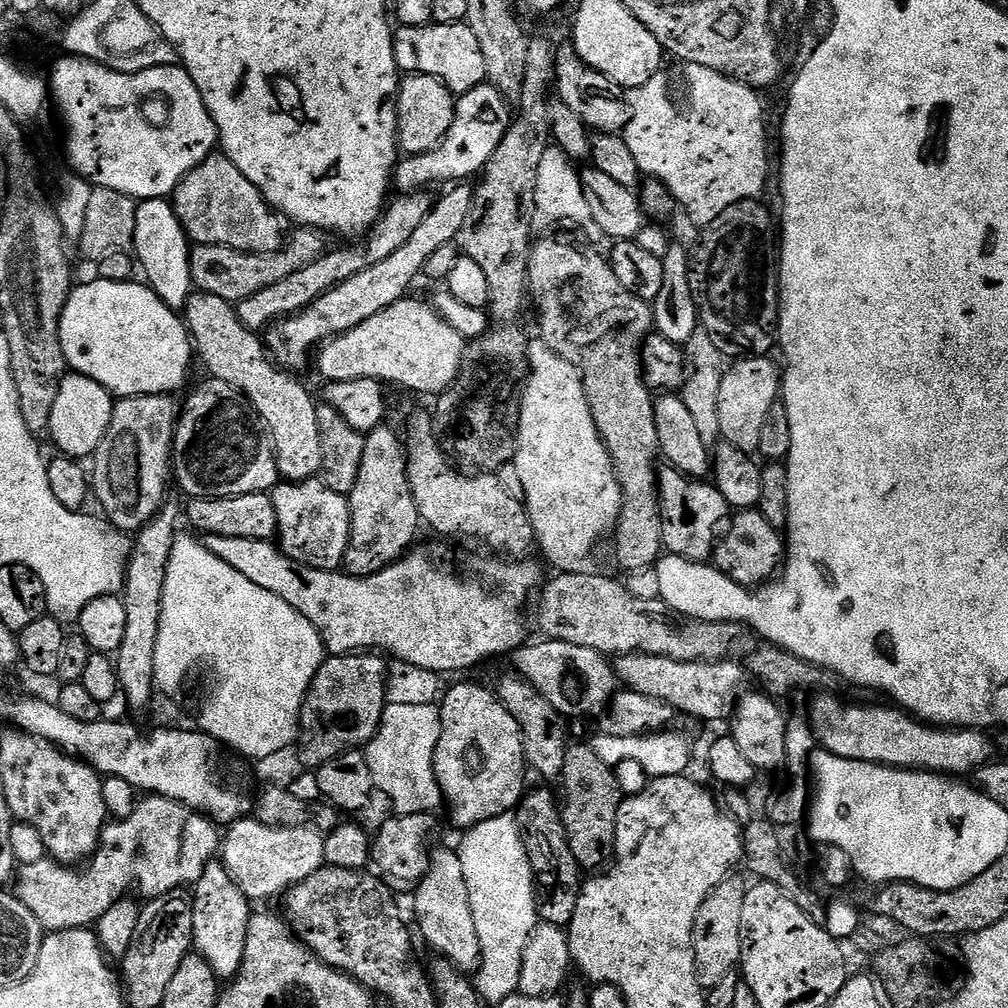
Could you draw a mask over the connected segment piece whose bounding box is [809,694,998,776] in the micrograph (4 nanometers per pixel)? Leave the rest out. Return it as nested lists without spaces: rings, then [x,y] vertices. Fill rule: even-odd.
[[[820,694],[809,716],[812,732],[817,745],[823,751],[830,752],[836,757],[854,761],[870,761],[871,764],[890,765],[895,768],[914,768],[938,772],[951,776],[964,776],[973,773],[976,769],[993,763],[998,756],[998,744],[995,739],[991,740],[989,733],[974,728],[949,729],[940,726],[931,726],[919,722],[903,709],[888,706],[860,706],[844,702],[834,694]]]

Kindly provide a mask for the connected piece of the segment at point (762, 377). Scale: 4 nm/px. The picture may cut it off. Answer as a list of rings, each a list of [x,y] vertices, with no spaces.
[[[749,356],[735,361],[725,371],[718,389],[718,426],[723,443],[738,446],[738,450],[756,454],[759,450],[762,422],[782,392],[782,372],[768,356]]]

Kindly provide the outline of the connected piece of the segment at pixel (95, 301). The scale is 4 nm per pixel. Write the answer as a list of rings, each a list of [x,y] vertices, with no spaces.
[[[93,278],[89,284],[77,283],[60,315],[60,345],[64,363],[75,375],[94,378],[113,397],[163,396],[179,393],[188,376],[194,345],[181,317],[147,283],[110,282]]]

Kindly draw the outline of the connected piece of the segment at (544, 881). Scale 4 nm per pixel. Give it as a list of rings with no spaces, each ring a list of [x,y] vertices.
[[[546,790],[529,791],[523,800],[517,805],[515,817],[518,822],[523,843],[527,848],[527,854],[533,871],[535,872],[537,886],[536,914],[543,921],[556,926],[567,927],[572,921],[574,906],[577,905],[580,885],[582,883],[582,872],[579,865],[575,862],[572,851],[569,850],[567,836],[564,826],[560,821],[559,807],[553,796]]]

